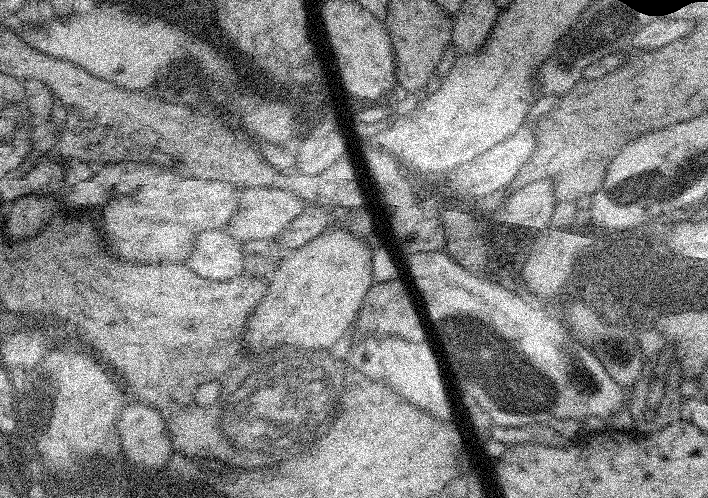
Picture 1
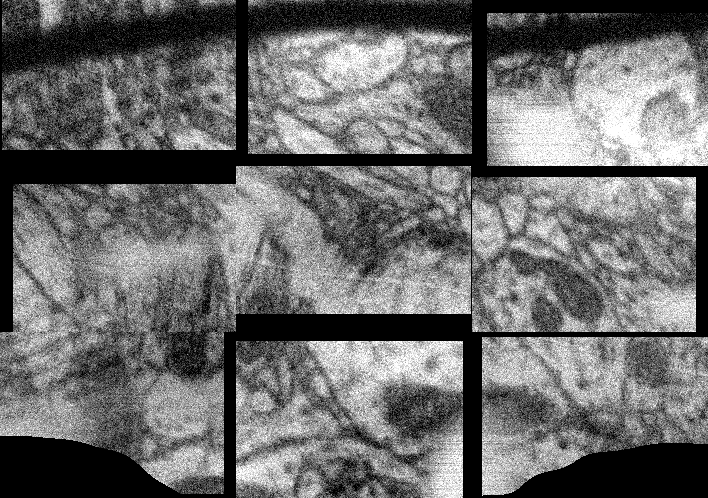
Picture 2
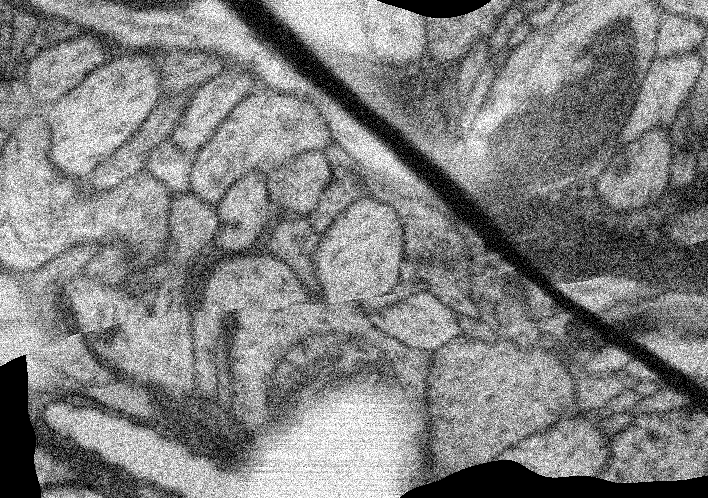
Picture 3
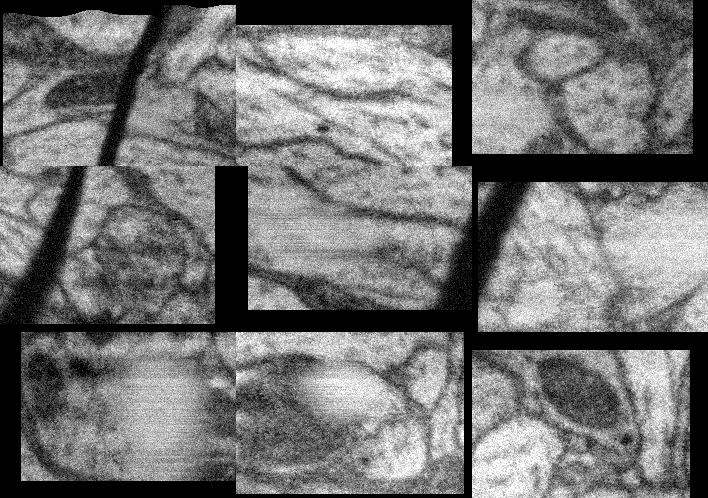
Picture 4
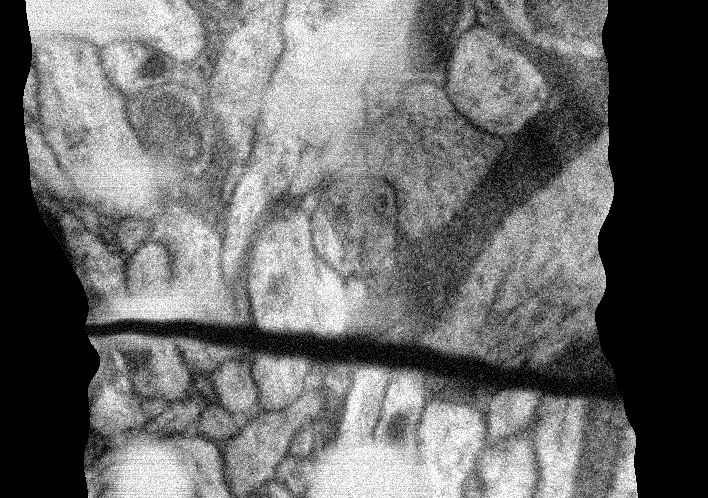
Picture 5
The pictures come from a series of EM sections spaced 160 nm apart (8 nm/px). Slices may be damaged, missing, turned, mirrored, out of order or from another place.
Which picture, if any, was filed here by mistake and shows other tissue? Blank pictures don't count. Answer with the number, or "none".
2

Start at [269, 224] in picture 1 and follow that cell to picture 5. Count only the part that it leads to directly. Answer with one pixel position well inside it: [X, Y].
[280, 371]

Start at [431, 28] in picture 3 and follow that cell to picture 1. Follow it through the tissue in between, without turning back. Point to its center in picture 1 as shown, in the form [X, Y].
[419, 30]

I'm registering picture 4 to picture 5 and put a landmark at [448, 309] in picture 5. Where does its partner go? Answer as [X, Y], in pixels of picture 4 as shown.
[581, 218]

